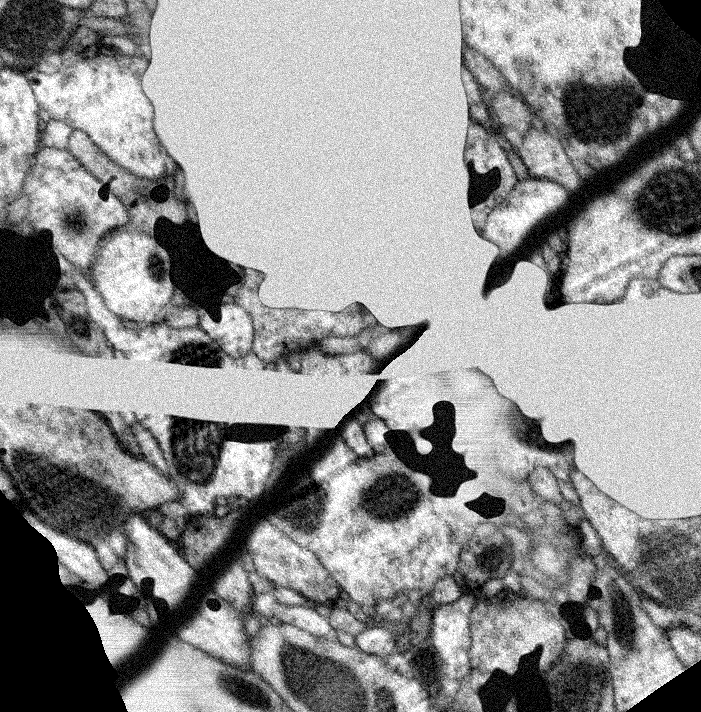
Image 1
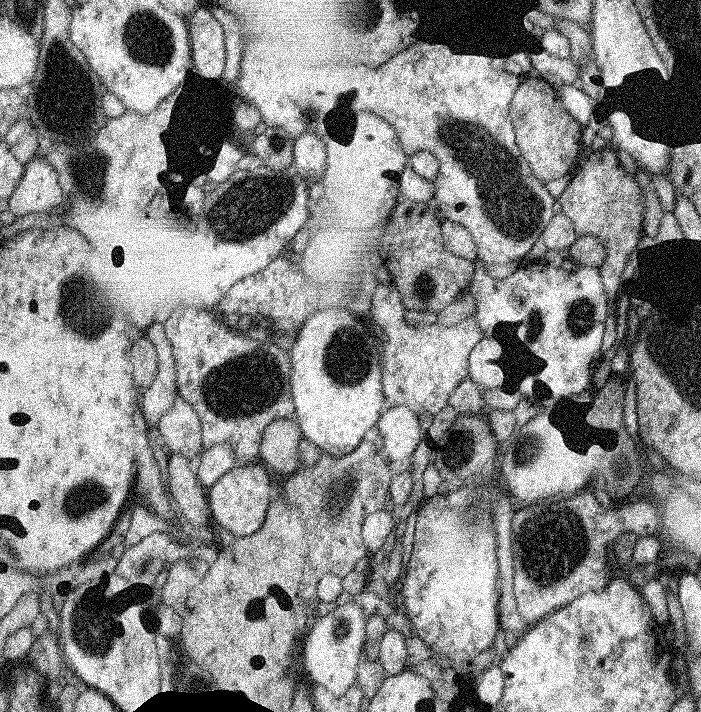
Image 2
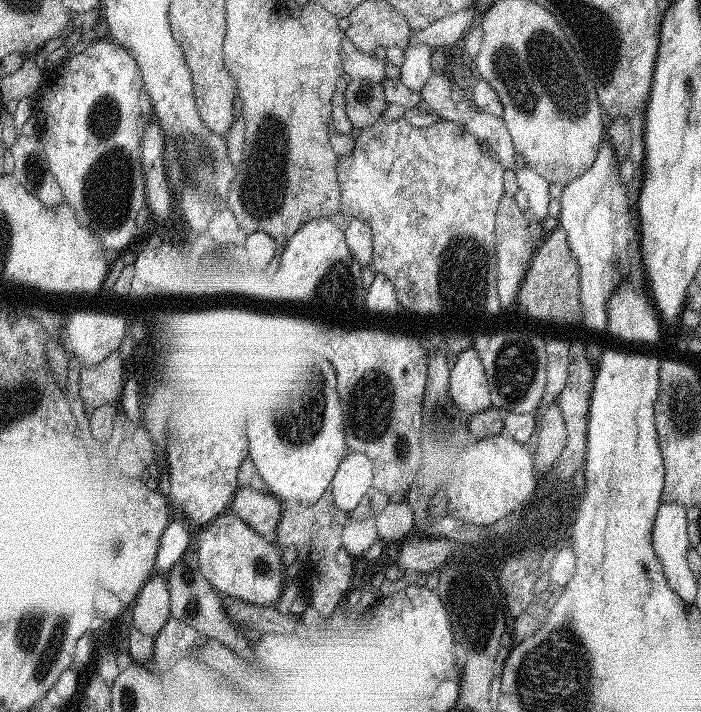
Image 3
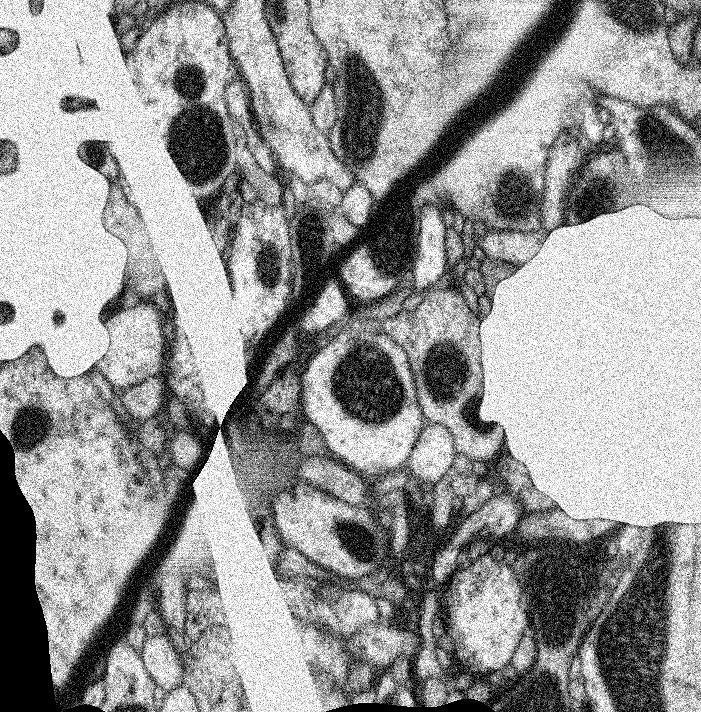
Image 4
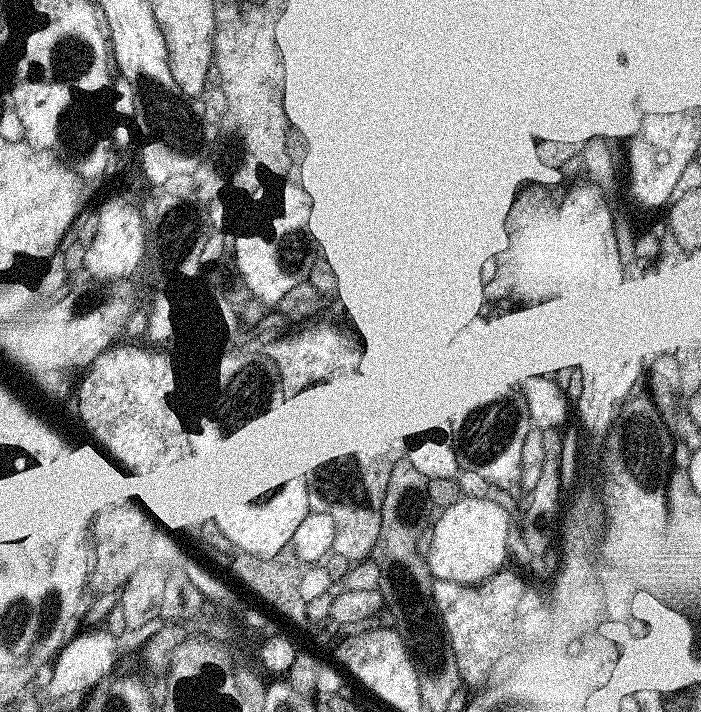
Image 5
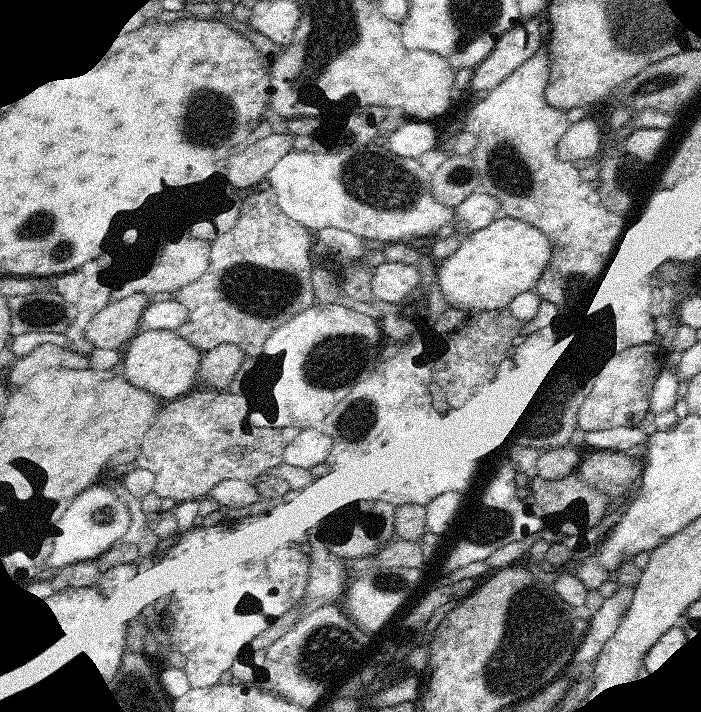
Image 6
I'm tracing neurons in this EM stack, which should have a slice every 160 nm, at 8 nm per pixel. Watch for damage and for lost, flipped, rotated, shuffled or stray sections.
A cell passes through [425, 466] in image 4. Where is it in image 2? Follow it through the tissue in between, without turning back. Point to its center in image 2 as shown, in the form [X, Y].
[399, 430]

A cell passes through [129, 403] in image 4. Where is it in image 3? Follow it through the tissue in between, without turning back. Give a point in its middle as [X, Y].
[96, 387]

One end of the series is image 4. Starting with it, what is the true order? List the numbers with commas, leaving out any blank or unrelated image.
4, 3, 5, 1, 6, 2

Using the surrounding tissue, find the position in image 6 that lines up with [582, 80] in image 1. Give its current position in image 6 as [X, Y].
[164, 120]

